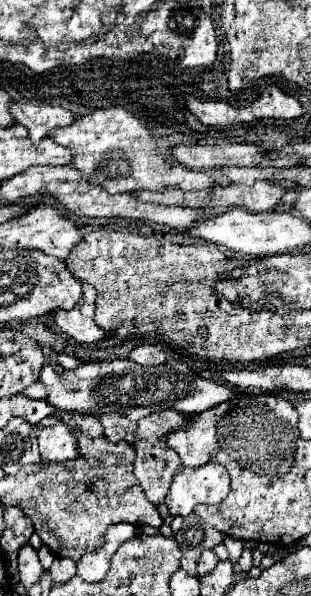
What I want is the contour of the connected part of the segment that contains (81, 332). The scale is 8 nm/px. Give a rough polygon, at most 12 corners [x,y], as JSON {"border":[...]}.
{"border":[[85,282],[81,304],[57,310],[55,324],[95,344],[107,332],[94,320],[97,291]]}

